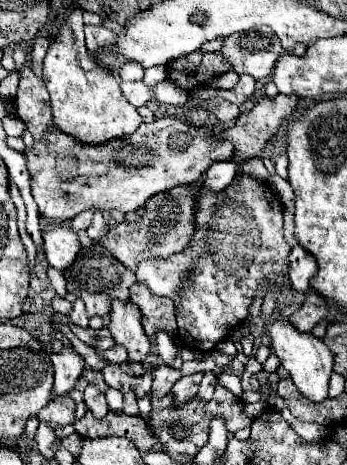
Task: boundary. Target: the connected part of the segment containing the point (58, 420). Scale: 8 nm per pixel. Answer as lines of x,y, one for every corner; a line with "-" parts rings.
55,397
49,401
49,407
45,407
37,415
39,423
51,423
53,429
65,427
75,421
75,403
71,397

